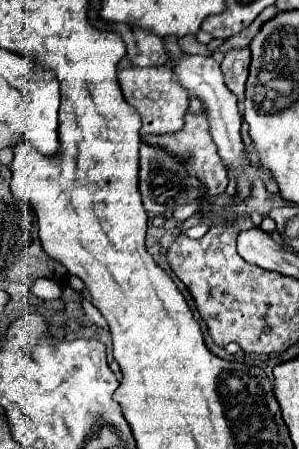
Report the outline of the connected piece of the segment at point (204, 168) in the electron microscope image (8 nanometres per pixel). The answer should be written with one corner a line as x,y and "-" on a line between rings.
204,112
200,114
186,114
186,126
184,130
176,132
176,134
164,134
164,136
146,136
144,140
148,140
148,144
158,144
158,146
164,146
168,148
172,154
176,154
178,158
188,158
190,164
188,164
188,170
190,174
198,176
206,186
208,186
208,194
212,196
218,196
218,194
224,194
226,192
226,186
228,186
228,170
224,166
224,162
220,160
218,152
216,152
216,144
212,142
210,138
210,132
208,132
208,120
204,116

